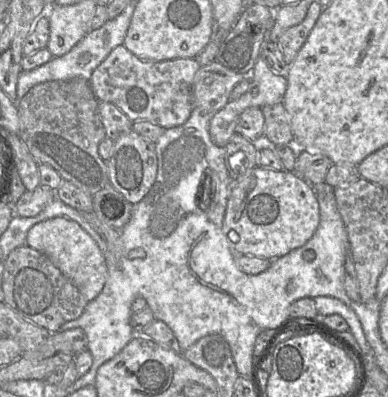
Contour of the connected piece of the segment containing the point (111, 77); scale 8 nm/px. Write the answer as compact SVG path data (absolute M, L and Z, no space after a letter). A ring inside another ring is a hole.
M125 46L114 48L93 71L90 85L98 101L116 105L132 122L145 120L163 129L184 124L193 110L193 79L200 65L195 58L146 61Z

